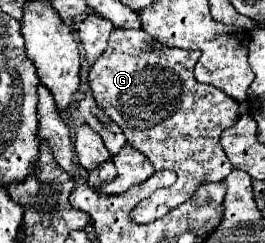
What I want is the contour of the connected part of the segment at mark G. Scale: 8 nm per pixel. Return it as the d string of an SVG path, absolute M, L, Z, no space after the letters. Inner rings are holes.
M114 28L104 54L90 68L88 80L96 104L122 128L122 132L128 138L128 144L140 150L156 170L168 168L174 170L178 176L176 184L172 184L170 188L156 190L150 198L142 200L132 210L131 218L136 224L148 224L152 220L158 220L160 216L166 216L172 208L188 200L188 196L194 194L194 188L198 188L200 182L224 180L232 172L232 164L226 160L226 154L220 146L220 134L240 118L238 102L224 92L196 92L192 68L186 68L186 64L192 62L196 62L196 54L190 54L190 50L168 48L152 36L148 36L144 30Z

